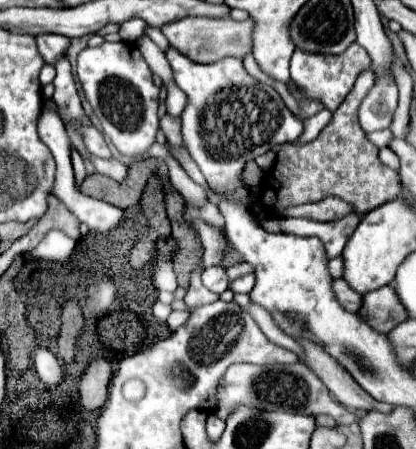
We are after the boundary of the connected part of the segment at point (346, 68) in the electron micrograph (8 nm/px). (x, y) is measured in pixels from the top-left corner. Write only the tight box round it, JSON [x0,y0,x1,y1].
[290,43,372,111]

